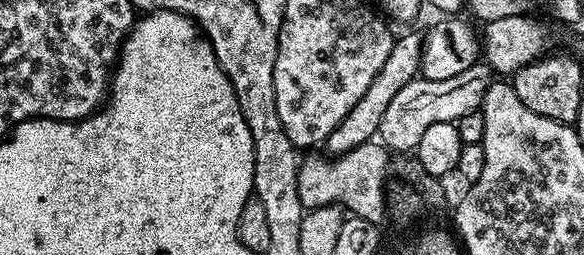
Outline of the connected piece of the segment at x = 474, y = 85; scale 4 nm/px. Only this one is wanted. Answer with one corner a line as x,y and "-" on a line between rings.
478,64
467,68
467,72
459,72
459,76
451,76
451,80
428,82
425,78
418,76
413,81
403,84
403,88
395,92
391,104
387,104
387,112
383,112
379,131
380,141
390,151
416,151
423,132
427,132
431,124
457,123
463,116
467,116
467,112
480,110
490,81
489,67

